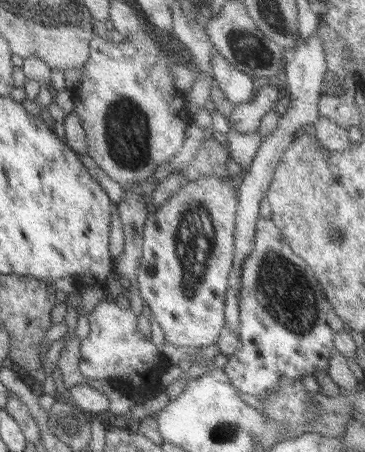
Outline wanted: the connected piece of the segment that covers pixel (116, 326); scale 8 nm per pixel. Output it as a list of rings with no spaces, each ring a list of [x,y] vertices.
[[[112,300],[99,301],[87,316],[89,333],[80,339],[80,355],[78,369],[87,380],[106,380],[130,398],[145,400],[161,390],[159,377],[169,365],[157,354],[151,341],[146,341],[137,331],[137,317],[130,309],[121,309]]]

